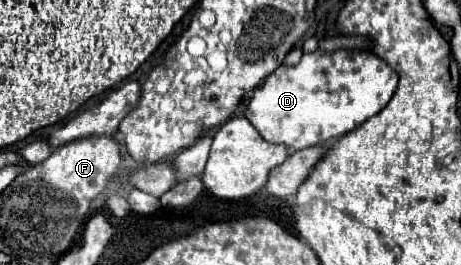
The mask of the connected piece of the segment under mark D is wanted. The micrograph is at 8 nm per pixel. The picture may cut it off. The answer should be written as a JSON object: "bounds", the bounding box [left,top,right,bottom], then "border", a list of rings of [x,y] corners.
{"bounds":[245,51,397,151],"border":[[[335,51],[335,53],[305,53],[295,67],[279,67],[273,71],[263,85],[259,85],[251,97],[251,103],[245,111],[245,117],[255,125],[255,129],[269,141],[269,143],[283,143],[295,151],[311,147],[321,141],[335,139],[359,123],[367,121],[369,117],[377,115],[393,97],[397,89],[397,73],[381,61],[377,55],[369,51]]]}

